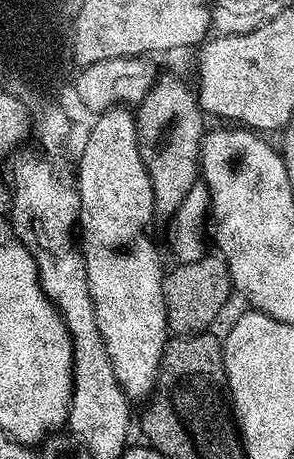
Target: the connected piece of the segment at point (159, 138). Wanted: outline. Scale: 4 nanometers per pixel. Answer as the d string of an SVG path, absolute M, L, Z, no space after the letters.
M163 76L153 83L138 105L138 127L152 179L152 203L157 213L160 211L168 218L175 213L193 184L197 183L200 142L206 135L206 116L193 89L191 92L176 76Z

